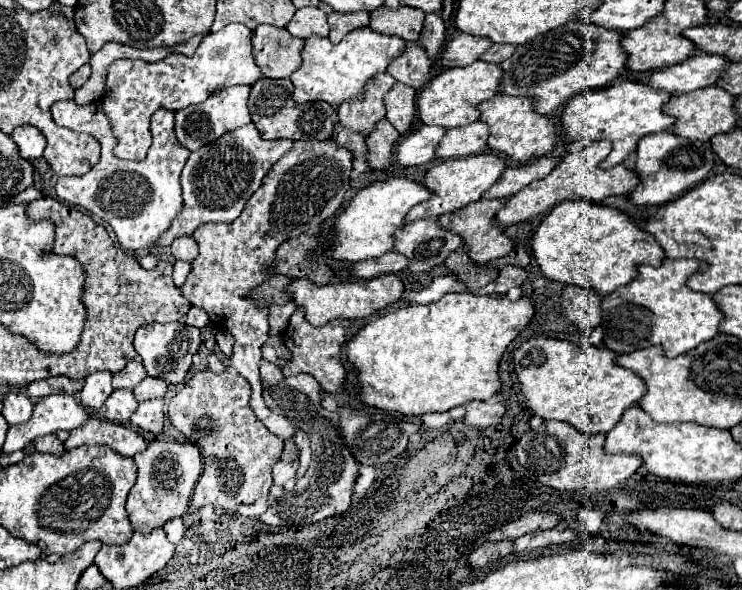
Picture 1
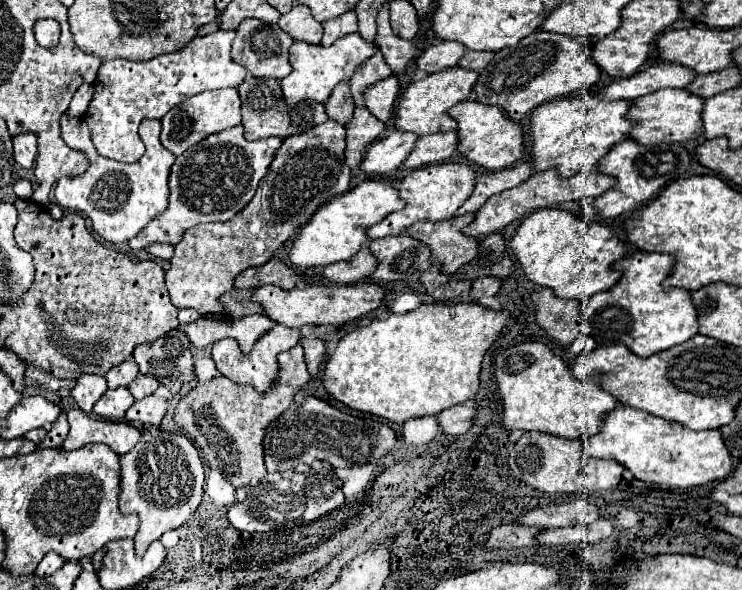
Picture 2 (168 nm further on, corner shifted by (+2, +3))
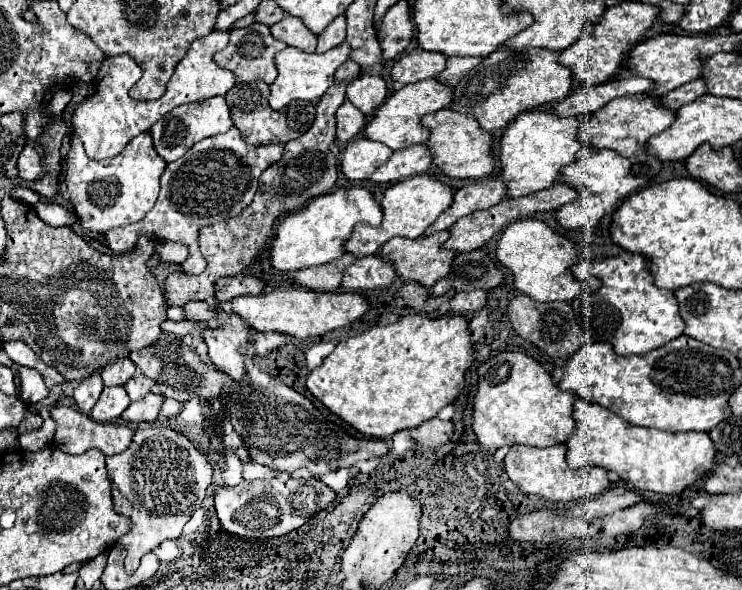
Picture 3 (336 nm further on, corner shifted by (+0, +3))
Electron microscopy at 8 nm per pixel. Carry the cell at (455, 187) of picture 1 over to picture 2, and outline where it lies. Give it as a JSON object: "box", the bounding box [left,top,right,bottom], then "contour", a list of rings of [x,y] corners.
{"box":[368,161,476,239],"contour":[[[448,161],[448,163],[434,163],[416,171],[410,171],[398,189],[400,199],[406,201],[406,207],[402,211],[390,213],[384,221],[372,225],[368,229],[368,239],[384,239],[390,235],[400,235],[406,227],[418,223],[418,221],[440,221],[440,219],[450,219],[456,209],[470,197],[472,189],[476,183],[476,171],[464,163],[458,161]]]}

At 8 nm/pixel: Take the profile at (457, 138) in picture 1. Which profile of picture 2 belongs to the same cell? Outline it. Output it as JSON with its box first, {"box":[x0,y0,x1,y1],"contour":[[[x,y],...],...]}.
{"box":[400,131,458,169],"contour":[[[456,131],[418,137],[416,145],[412,149],[412,155],[406,157],[404,165],[400,165],[400,169],[418,169],[418,167],[424,167],[430,163],[448,161],[456,155],[456,147],[458,147]]]}

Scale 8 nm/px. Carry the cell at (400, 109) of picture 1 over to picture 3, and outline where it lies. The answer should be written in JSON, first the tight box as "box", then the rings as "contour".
{"box":[346,75,388,115],"contour":[[[360,75],[352,85],[346,87],[346,99],[356,105],[364,115],[374,115],[378,105],[386,101],[388,85],[382,77],[376,75]]]}

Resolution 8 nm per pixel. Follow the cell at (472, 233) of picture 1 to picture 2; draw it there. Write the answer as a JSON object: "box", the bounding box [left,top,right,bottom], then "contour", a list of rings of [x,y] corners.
{"box":[406,213,478,275],"contour":[[[466,213],[462,217],[444,219],[438,223],[422,221],[408,227],[406,235],[422,241],[432,253],[432,263],[440,263],[442,273],[450,275],[456,269],[460,269],[464,263],[474,259],[478,253],[478,241],[462,235],[460,231],[472,219],[474,215]]]}

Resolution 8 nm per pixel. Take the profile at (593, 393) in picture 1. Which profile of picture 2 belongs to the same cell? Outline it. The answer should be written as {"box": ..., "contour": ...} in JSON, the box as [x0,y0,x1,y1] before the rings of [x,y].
{"box":[494,343,616,439],"contour":[[[520,343],[496,357],[494,363],[494,379],[498,383],[498,391],[502,397],[502,419],[500,425],[506,431],[538,431],[538,433],[548,433],[556,435],[562,439],[586,439],[594,435],[600,429],[602,423],[602,413],[610,411],[616,407],[616,399],[612,399],[610,393],[602,391],[598,381],[578,381],[572,377],[568,365],[556,357],[544,343]]]}

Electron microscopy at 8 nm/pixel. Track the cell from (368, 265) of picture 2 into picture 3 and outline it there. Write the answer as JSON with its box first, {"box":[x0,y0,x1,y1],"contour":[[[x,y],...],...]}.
{"box":[292,253,356,291],"contour":[[[346,253],[338,261],[330,261],[326,265],[318,265],[318,267],[300,269],[300,271],[292,273],[292,279],[296,279],[300,285],[310,287],[314,291],[336,291],[336,289],[340,289],[344,271],[354,261],[356,261],[356,257],[352,253]]]}

